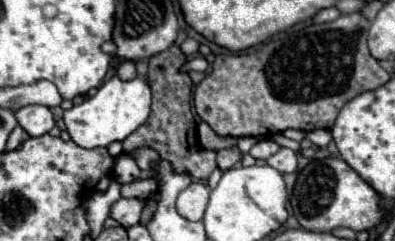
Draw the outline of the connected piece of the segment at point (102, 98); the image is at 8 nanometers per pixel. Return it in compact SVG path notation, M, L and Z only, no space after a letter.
M111 76L105 80L97 94L87 98L83 104L65 110L63 120L71 140L81 148L99 148L109 146L115 140L125 140L133 130L137 130L149 116L151 110L151 90L149 84L141 78L121 80L119 76Z

